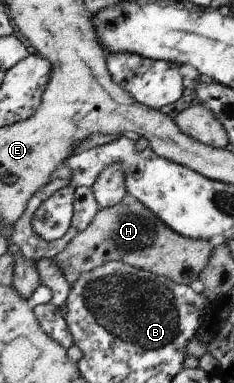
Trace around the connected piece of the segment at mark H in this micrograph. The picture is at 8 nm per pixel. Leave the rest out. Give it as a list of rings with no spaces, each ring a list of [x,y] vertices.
[[[126,194],[121,202],[109,208],[99,209],[91,224],[83,232],[78,232],[52,261],[57,264],[57,268],[61,268],[69,286],[73,286],[81,274],[95,270],[97,266],[109,261],[124,262],[168,278],[177,284],[196,286],[201,270],[211,258],[215,243],[210,240],[187,238],[173,232],[142,202]]]

